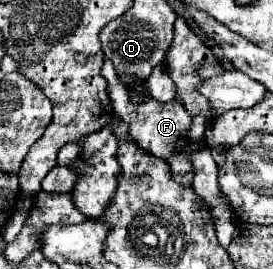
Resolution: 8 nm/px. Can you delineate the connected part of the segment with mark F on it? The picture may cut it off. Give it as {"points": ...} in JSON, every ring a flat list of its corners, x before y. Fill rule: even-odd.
{"points":[[109,59,103,65,103,77,109,83,109,97,111,97,113,109,117,111,115,115,119,115,125,123,129,123,131,135,133,135,133,139,137,141,139,147,143,147,151,155,163,159,163,157,169,157,173,151,179,151,179,149,186,145,193,117,187,113,187,109,183,107,181,101,173,99,173,101,167,101,167,103,159,103,157,99,151,97,151,99,147,99,145,103,139,103,139,105,131,103,127,87,117,77,117,71,113,69,113,63]]}

